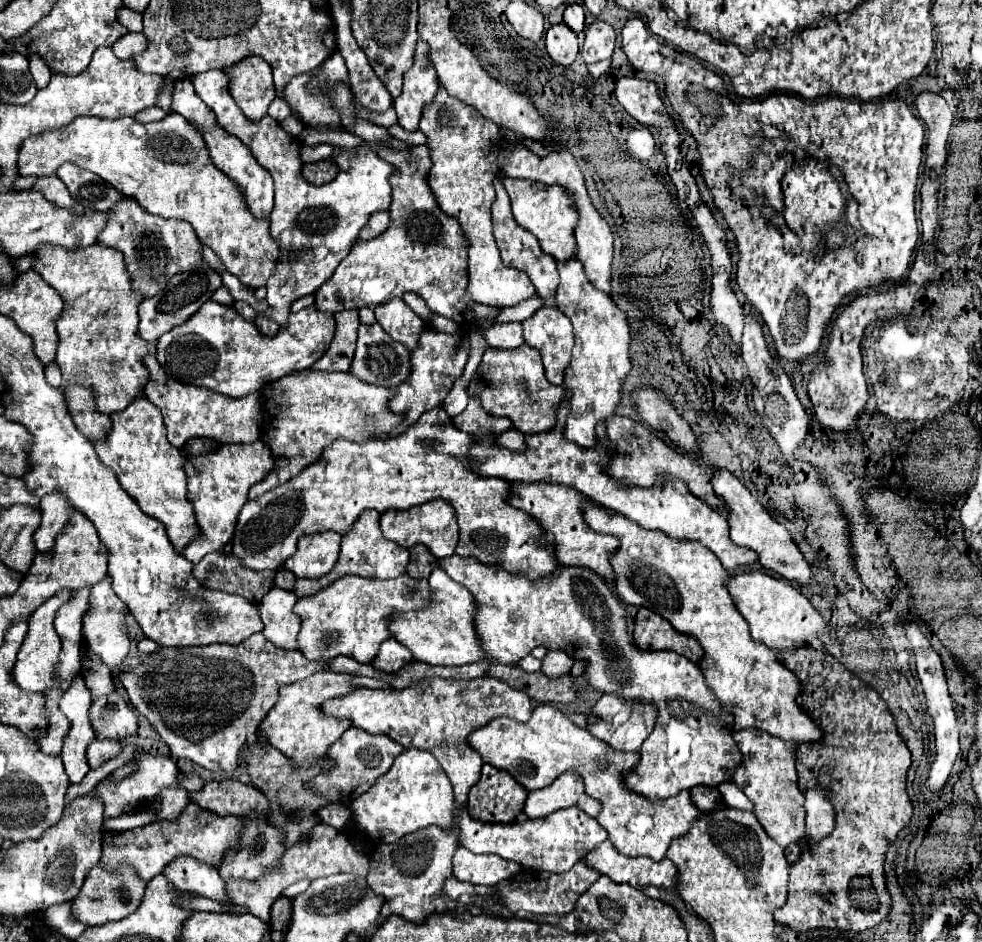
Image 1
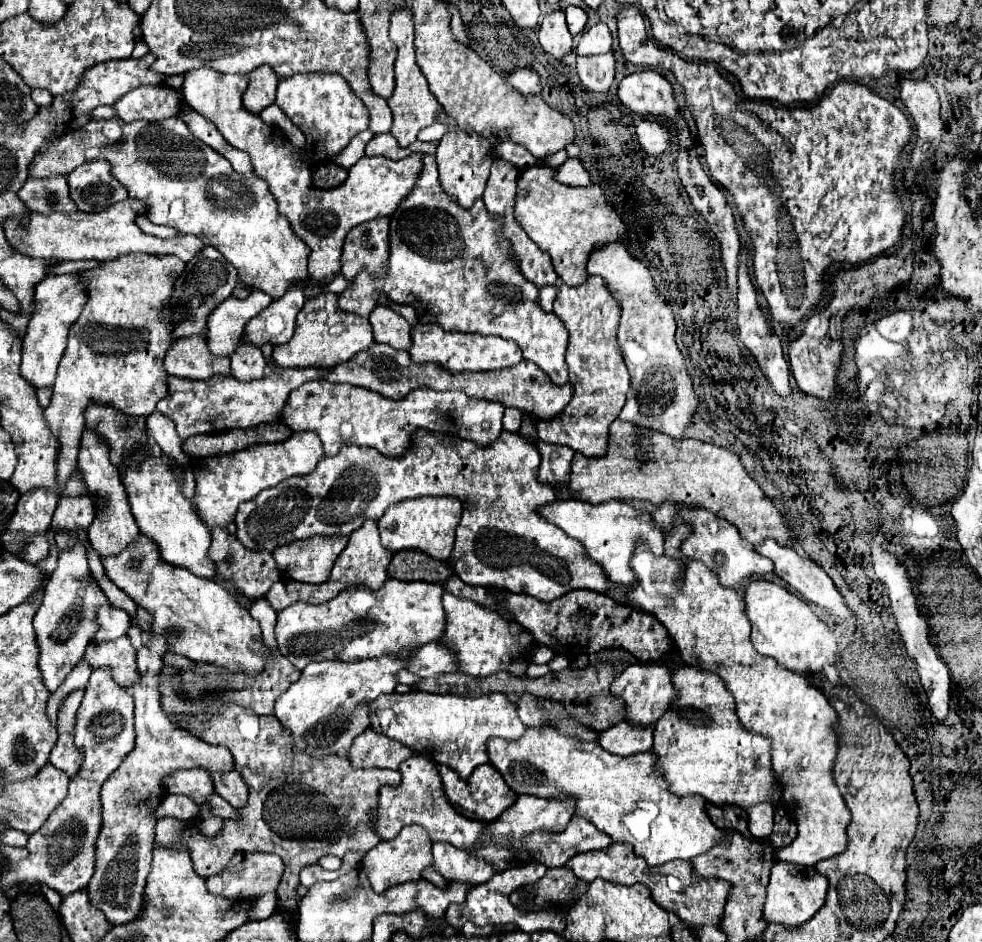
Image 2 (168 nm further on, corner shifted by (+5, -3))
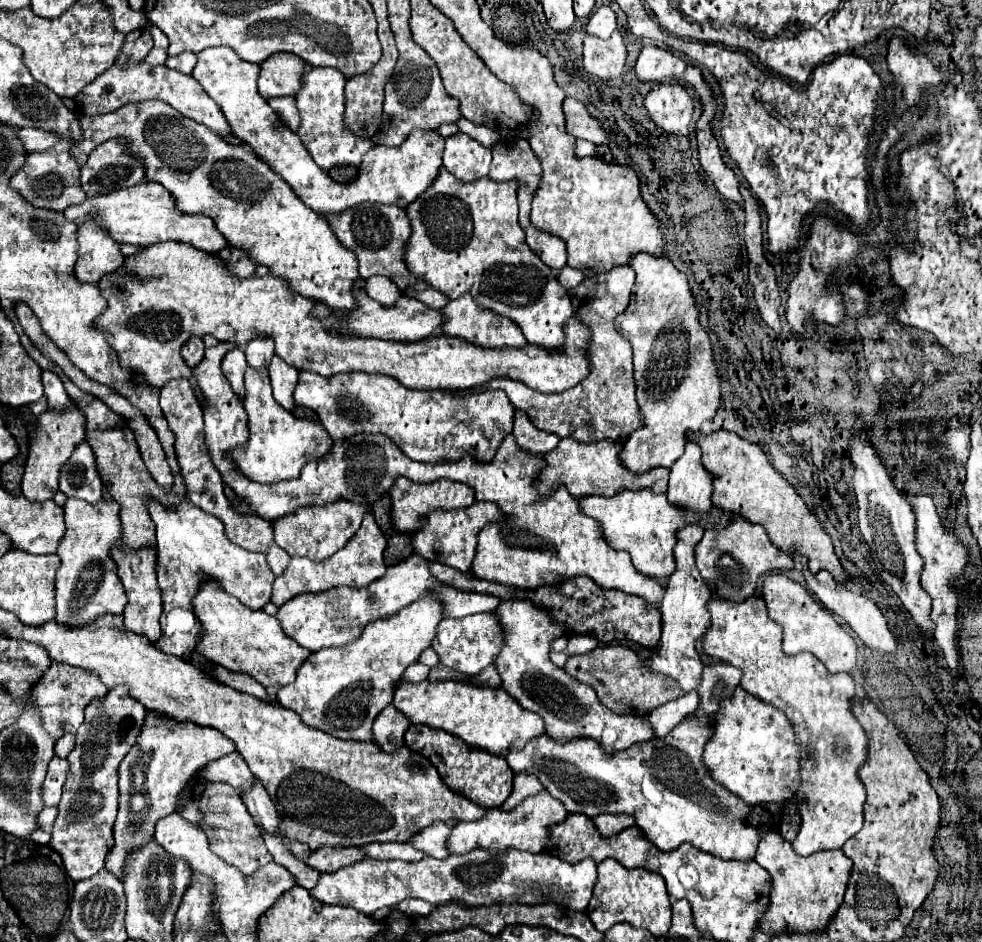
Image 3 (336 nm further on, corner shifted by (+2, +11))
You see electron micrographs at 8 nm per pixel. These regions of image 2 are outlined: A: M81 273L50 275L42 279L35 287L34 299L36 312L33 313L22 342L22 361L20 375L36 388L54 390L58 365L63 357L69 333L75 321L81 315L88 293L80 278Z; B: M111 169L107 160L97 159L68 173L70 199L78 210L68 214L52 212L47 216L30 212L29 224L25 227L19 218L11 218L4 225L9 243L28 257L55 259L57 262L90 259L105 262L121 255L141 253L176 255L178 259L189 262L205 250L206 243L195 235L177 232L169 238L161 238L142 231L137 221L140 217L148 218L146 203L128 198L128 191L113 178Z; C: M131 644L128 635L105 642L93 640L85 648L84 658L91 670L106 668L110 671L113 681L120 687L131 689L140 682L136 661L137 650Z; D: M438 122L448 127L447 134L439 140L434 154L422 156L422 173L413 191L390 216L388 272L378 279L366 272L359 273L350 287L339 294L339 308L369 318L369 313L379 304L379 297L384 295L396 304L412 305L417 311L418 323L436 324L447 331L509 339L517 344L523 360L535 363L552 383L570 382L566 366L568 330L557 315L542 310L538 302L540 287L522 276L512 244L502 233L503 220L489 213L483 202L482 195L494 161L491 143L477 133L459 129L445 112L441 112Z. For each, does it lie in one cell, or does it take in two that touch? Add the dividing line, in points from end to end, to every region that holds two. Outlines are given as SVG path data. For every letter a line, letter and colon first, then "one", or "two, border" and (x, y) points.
A: one
B: two, border (128, 198), (114, 202), (107, 208), (99, 211), (77, 210)
C: one
D: two, border (434, 153), (437, 178), (451, 197), (464, 207), (469, 207), (478, 197), (481, 198)

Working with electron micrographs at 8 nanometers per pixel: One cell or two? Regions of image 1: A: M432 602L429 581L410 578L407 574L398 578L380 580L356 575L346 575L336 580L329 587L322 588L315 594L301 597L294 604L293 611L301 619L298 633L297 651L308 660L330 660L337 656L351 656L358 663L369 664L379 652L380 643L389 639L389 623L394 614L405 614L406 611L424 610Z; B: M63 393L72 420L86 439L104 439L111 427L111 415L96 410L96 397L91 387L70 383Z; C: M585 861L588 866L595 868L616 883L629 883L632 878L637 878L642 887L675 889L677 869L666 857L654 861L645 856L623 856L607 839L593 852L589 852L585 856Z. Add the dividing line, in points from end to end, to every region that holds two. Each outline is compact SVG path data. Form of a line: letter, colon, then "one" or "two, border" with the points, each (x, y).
A: one
B: one
C: one

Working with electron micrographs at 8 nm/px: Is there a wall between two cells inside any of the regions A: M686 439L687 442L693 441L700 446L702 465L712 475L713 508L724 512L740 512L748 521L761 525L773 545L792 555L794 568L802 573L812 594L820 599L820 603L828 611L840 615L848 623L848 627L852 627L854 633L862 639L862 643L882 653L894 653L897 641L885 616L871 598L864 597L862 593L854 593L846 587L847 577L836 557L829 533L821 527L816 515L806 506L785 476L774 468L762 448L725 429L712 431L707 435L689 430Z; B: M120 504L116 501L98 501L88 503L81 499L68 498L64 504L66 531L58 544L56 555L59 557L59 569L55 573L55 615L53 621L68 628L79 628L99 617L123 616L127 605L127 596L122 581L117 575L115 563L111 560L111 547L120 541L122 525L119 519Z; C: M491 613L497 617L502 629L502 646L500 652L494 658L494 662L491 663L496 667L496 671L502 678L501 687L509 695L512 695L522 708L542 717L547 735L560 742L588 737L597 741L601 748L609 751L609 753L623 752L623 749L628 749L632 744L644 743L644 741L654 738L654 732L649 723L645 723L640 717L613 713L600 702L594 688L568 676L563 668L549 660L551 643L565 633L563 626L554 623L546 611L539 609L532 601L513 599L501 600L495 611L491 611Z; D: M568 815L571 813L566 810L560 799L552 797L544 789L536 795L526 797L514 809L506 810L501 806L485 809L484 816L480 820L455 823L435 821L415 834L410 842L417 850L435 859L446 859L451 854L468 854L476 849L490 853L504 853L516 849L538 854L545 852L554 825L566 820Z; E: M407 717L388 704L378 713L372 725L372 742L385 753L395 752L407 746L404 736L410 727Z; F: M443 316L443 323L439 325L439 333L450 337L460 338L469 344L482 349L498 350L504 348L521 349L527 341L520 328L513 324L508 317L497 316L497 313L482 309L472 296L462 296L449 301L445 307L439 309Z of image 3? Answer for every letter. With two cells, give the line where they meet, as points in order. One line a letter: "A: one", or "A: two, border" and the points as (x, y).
A: two, border (792, 555), (795, 552), (803, 555), (810, 571), (825, 569), (844, 582)
B: one
C: one
D: two, border (452, 823), (447, 843), (447, 849), (450, 854)
E: one
F: one

